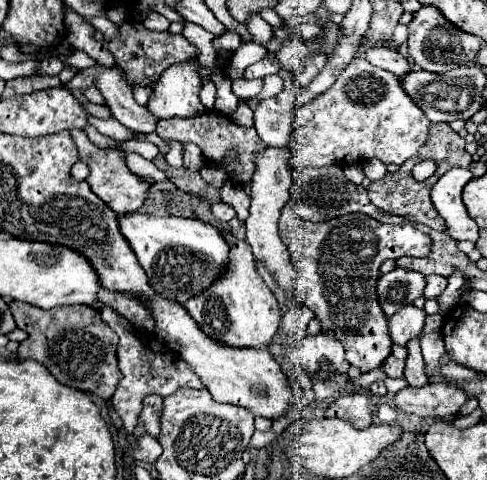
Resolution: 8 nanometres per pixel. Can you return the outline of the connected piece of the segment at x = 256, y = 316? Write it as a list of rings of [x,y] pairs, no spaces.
[[[222,228],[218,230],[230,246],[230,262],[226,262],[226,270],[222,270],[222,278],[218,278],[218,282],[210,286],[210,290],[198,294],[198,298],[190,298],[190,302],[186,302],[184,308],[210,338],[222,344],[238,346],[238,348],[266,346],[278,334],[278,322],[280,322],[278,300],[256,270],[250,244],[236,240],[228,230]]]

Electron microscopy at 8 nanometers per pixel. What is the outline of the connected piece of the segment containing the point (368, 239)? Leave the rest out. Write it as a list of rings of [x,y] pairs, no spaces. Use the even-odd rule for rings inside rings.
[[[350,214],[324,224],[296,218],[294,224],[296,230],[286,236],[286,244],[298,272],[298,300],[316,314],[324,334],[342,342],[352,366],[358,366],[362,374],[380,368],[392,352],[388,318],[376,296],[380,264],[400,256],[430,256],[432,238],[408,222],[402,226],[382,224],[364,214]]]

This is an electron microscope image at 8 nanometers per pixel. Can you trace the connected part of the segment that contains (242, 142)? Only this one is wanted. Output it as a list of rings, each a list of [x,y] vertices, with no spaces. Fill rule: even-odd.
[[[204,112],[204,114],[198,114],[194,118],[186,118],[186,120],[180,120],[180,118],[170,118],[170,120],[160,120],[158,126],[156,126],[156,134],[164,140],[164,142],[192,142],[196,144],[204,158],[208,162],[216,162],[220,166],[226,166],[226,172],[228,172],[228,178],[240,186],[246,186],[250,182],[250,176],[252,176],[252,154],[256,154],[258,150],[266,148],[264,142],[260,142],[258,134],[254,128],[246,128],[246,126],[238,126],[232,122],[230,116],[222,116],[218,112]],[[228,152],[236,152],[236,160],[230,162],[226,160]]]

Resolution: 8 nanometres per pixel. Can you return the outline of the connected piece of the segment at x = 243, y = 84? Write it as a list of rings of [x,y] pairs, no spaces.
[[[240,78],[238,82],[232,82],[232,92],[238,100],[250,100],[262,90],[262,80],[246,80]]]

